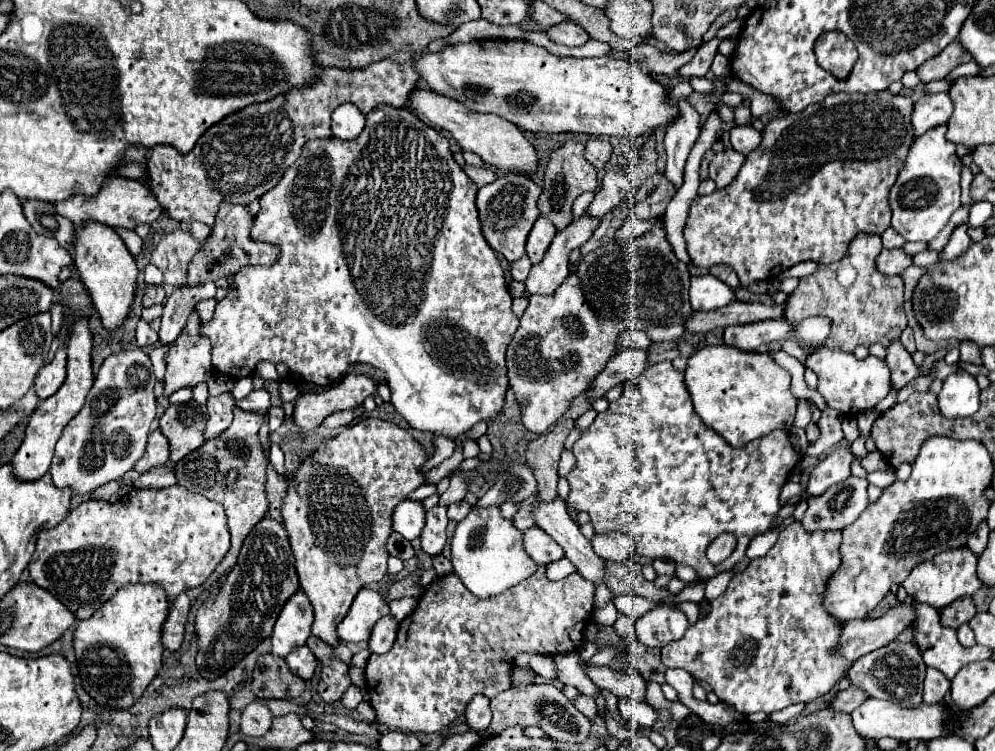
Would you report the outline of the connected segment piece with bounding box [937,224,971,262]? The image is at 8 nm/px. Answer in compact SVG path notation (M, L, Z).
M961 224L961 226L957 226L957 228L951 232L949 242L947 242L947 246L941 250L937 262L955 260L955 258L961 256L969 246L971 246L971 238L969 238L969 234L967 234L967 224Z

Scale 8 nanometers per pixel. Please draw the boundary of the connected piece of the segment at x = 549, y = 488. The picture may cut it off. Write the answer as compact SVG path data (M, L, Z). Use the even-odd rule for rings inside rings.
M567 418L551 432L541 434L539 438L531 440L525 450L525 460L533 466L539 492L543 494L543 500L551 500L557 494L557 464L559 464L559 454L563 452L563 442L573 430L575 420Z

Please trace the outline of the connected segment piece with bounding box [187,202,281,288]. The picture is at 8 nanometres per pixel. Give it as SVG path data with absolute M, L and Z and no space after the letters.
M229 202L219 204L219 212L215 216L215 224L213 224L209 238L205 240L201 250L189 262L189 270L187 270L187 286L189 288L209 282L209 280L215 282L223 276L229 278L229 276L237 274L239 268L243 268L247 264L273 266L277 262L277 258L281 256L281 250L277 248L277 244L257 242L251 238L249 232L253 228L253 220L255 220L255 216L243 204L229 204Z

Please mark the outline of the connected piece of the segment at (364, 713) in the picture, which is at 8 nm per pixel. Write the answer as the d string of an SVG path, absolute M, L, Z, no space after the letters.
M363 700L363 702L357 706L357 714L359 714L359 720L361 720L361 722L371 724L371 722L375 720L375 710L373 710L373 706L371 706L367 700Z

